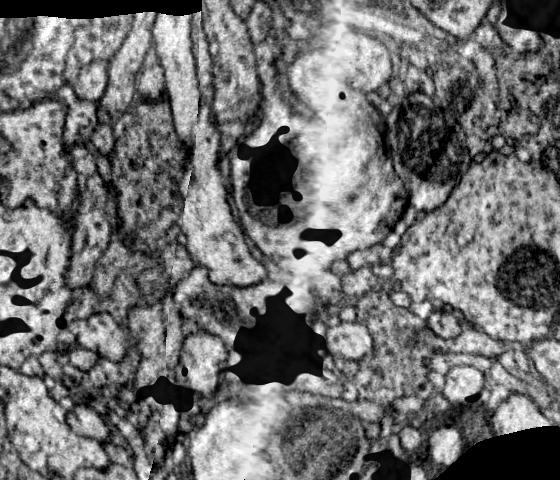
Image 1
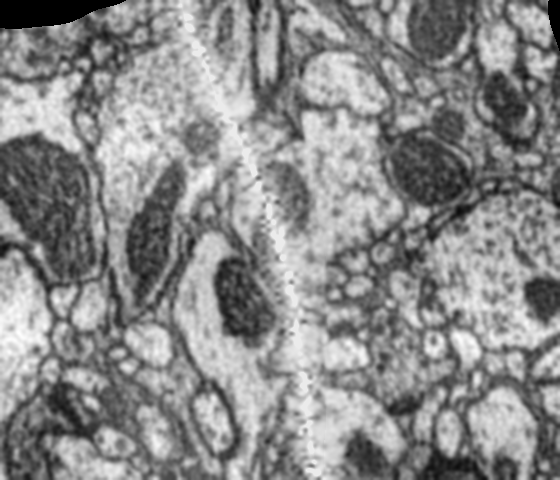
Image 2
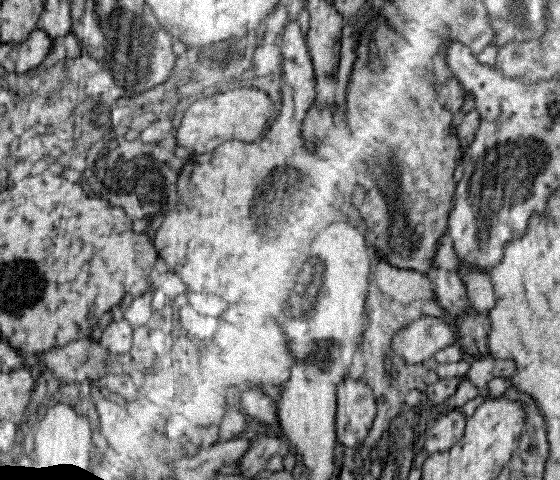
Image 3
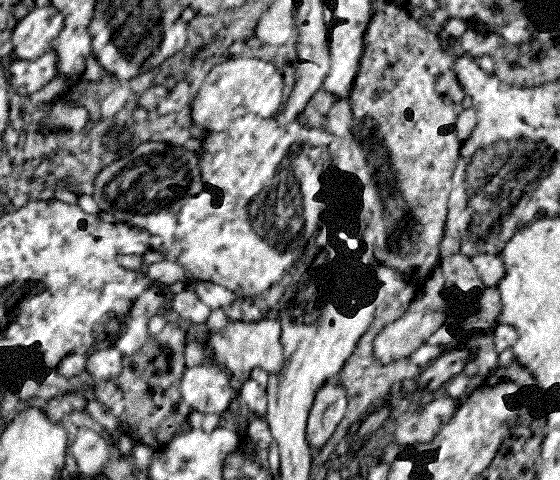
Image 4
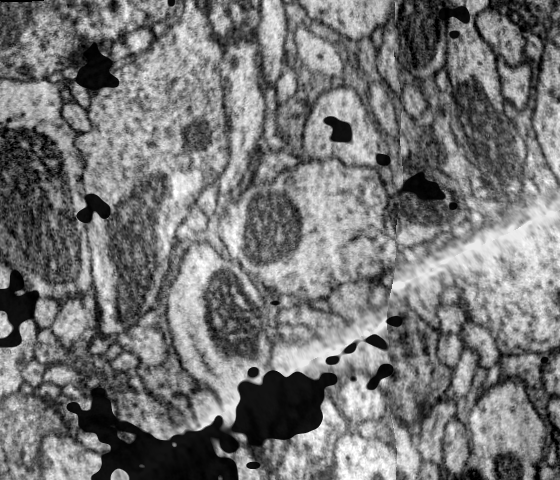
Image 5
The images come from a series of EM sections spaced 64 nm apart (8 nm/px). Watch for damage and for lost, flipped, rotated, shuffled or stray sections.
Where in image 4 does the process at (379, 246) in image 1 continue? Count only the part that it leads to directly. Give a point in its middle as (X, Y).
(210, 294)

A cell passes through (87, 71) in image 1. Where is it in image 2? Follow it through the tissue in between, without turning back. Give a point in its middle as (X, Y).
(25, 166)

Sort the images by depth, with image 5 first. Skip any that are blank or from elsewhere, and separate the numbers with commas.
5, 2, 4, 3, 1

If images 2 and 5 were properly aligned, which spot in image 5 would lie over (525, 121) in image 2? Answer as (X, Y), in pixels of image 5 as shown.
(505, 146)

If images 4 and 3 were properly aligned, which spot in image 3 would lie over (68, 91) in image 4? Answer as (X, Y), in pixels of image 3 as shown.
(55, 73)

